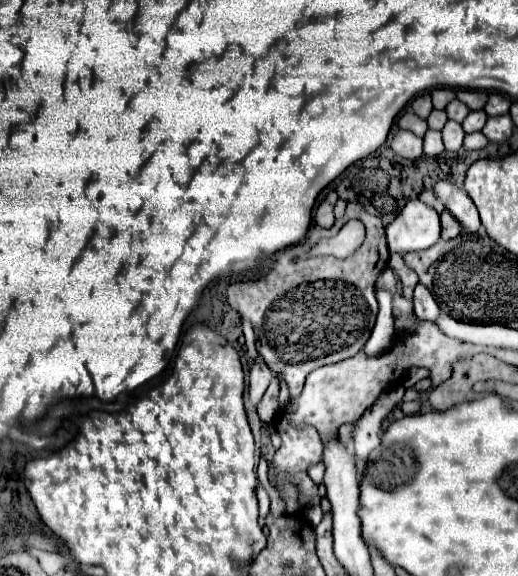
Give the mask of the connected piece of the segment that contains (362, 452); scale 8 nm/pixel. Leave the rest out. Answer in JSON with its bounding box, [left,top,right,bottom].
[354,385,404,477]

